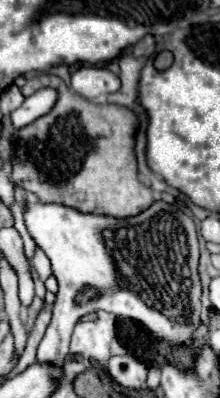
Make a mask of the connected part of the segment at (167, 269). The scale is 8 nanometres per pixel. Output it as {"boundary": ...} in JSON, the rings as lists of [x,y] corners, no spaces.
{"boundary":[[[32,195],[26,199],[24,207],[26,229],[50,259],[52,275],[58,281],[54,313],[46,335],[38,345],[38,361],[64,365],[74,325],[78,319],[94,311],[108,311],[118,317],[140,321],[154,337],[164,339],[168,345],[188,345],[192,341],[194,329],[200,325],[202,289],[198,277],[198,235],[194,221],[186,213],[166,201],[156,201],[134,217],[116,219],[108,215],[82,213],[58,203],[42,203]]]}

